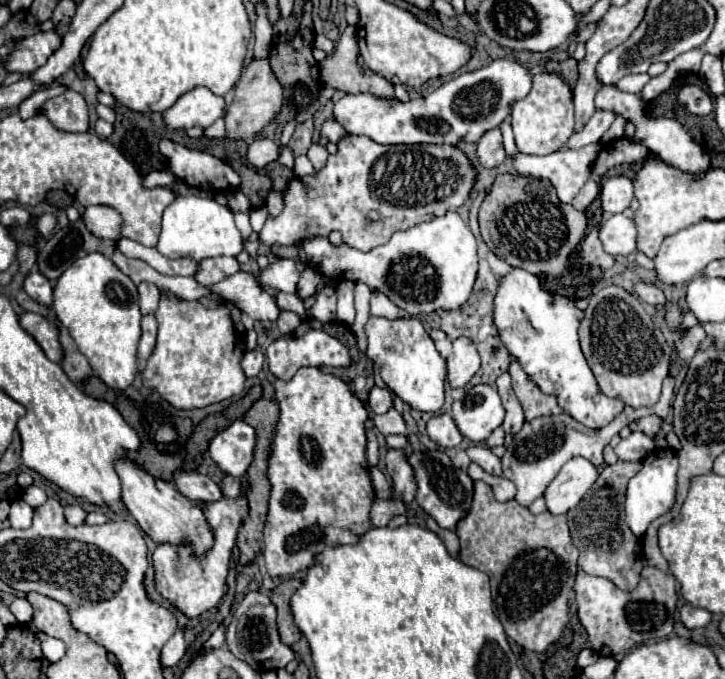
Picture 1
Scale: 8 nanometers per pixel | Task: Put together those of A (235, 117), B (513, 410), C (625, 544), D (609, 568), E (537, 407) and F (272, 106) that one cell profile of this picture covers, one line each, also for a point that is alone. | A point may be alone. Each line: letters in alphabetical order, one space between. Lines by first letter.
A F
B
C D
E

